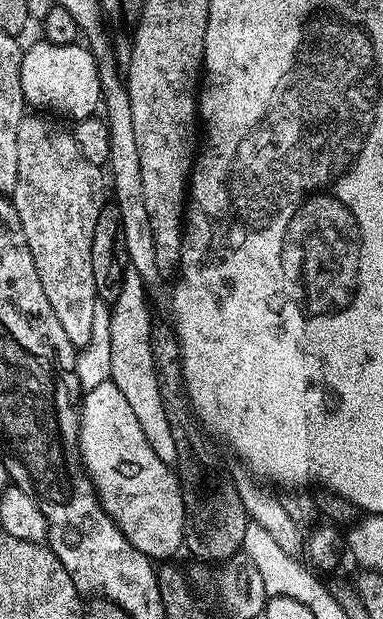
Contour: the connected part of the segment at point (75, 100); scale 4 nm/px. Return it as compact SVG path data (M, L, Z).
M37 40L32 47L24 50L22 56L22 96L29 107L37 106L40 109L37 111L47 112L60 120L72 118L71 121L77 123L84 118L93 117L102 106L100 77L95 56L84 44L71 46L70 44L50 44Z

